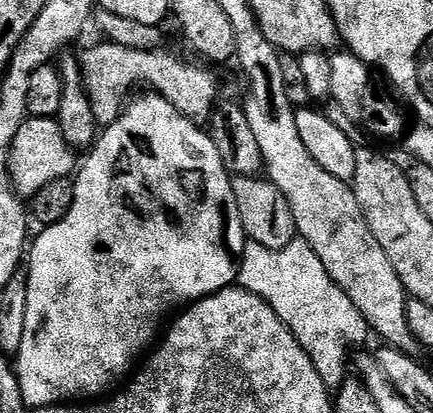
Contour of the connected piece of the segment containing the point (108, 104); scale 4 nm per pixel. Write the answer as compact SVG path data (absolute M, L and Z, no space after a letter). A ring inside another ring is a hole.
M105 39L99 42L99 45L90 45L83 53L77 54L78 66L82 72L82 87L95 121L99 123L115 121L131 96L130 88L138 84L146 85L142 87L157 93L176 111L180 111L188 118L209 118L219 100L218 85L206 70L201 69L204 68L201 64L193 65L192 62L169 53L166 47L133 49L120 47Z

